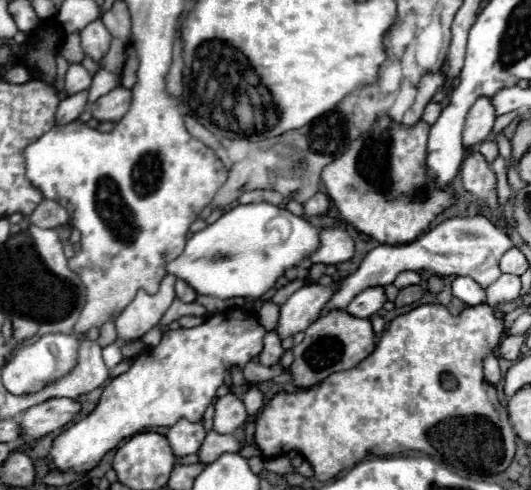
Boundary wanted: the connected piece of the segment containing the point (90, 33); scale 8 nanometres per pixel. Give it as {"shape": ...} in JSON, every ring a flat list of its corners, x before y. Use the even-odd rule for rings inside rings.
{"shape":[[94,20,90,22,84,30,82,30,82,48,84,54,90,56,94,62,100,62,104,58,104,54,108,52,110,46,110,32,106,30,106,26,102,24,102,20]]}

